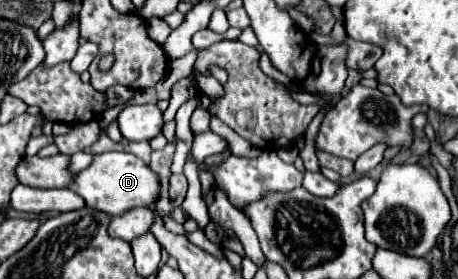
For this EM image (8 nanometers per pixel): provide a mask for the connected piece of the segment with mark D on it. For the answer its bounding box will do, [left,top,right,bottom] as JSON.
[71,151,161,215]

